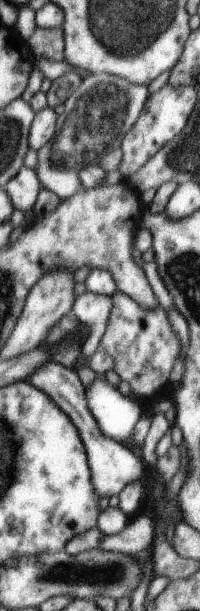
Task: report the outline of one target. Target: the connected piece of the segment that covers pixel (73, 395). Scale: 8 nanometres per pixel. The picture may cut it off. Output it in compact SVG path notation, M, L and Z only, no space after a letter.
M51 361L46 366L42 366L40 370L36 370L28 378L28 382L42 392L47 392L48 396L51 396L52 400L55 400L65 413L68 413L70 420L76 424L76 428L79 428L80 438L84 441L85 448L88 451L88 460L91 464L92 486L94 486L94 490L100 498L110 498L114 494L119 495L124 488L128 487L128 484L138 482L146 476L147 468L142 464L141 458L138 458L134 452L130 452L128 447L108 438L104 434L104 430L100 428L96 416L92 414L88 402L86 402L86 390L84 390L84 384L82 384L76 369L66 368L56 361Z

